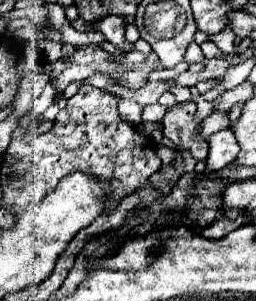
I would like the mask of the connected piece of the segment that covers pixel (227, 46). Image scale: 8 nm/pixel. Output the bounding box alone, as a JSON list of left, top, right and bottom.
[209,27,236,54]

